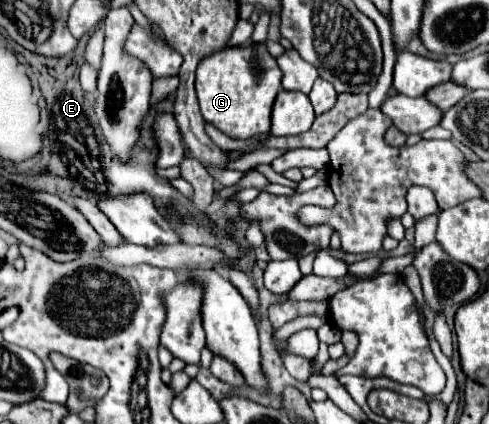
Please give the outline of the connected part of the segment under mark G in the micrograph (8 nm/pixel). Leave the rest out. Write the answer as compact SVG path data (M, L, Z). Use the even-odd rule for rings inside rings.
M265 44L245 48L225 48L207 56L197 68L197 98L205 122L219 128L229 138L247 140L271 130L271 108L281 84L281 72Z

